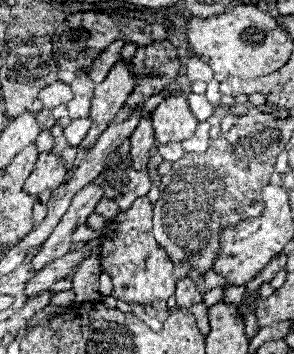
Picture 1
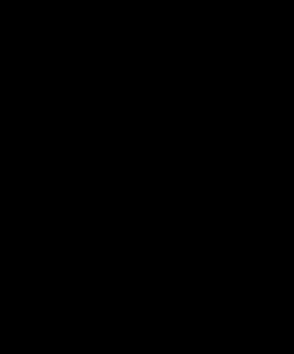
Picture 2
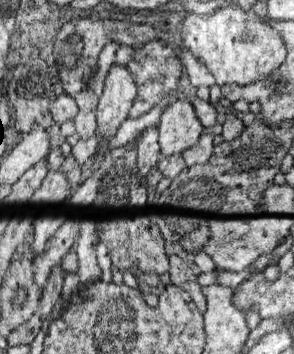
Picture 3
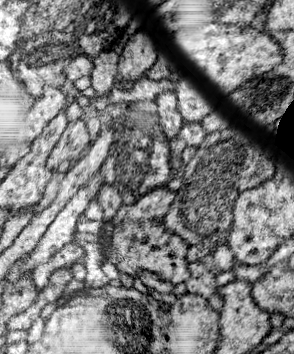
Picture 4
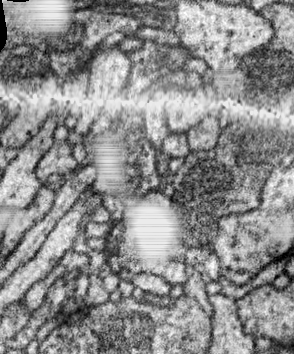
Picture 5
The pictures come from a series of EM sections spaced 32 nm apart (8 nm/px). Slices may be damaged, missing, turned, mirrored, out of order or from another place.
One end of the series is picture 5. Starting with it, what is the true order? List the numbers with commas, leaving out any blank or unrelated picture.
5, 4, 3, 1

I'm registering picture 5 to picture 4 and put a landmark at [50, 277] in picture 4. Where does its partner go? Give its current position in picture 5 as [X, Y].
[49, 293]

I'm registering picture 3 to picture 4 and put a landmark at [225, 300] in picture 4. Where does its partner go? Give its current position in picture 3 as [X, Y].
[205, 299]

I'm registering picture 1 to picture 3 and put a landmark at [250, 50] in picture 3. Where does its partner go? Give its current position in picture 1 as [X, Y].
[255, 47]

